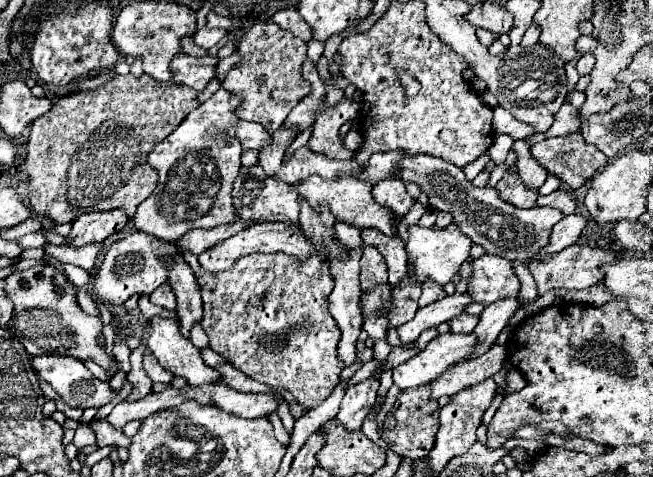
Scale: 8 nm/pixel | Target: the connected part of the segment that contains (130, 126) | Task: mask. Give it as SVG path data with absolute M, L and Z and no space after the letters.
M118 74L100 88L58 98L46 114L32 122L28 136L24 166L30 178L32 210L56 224L72 222L86 212L116 208L132 218L138 204L156 186L156 172L148 166L146 154L218 88L218 78L212 78L202 92L196 92L158 82L148 74L140 78Z

